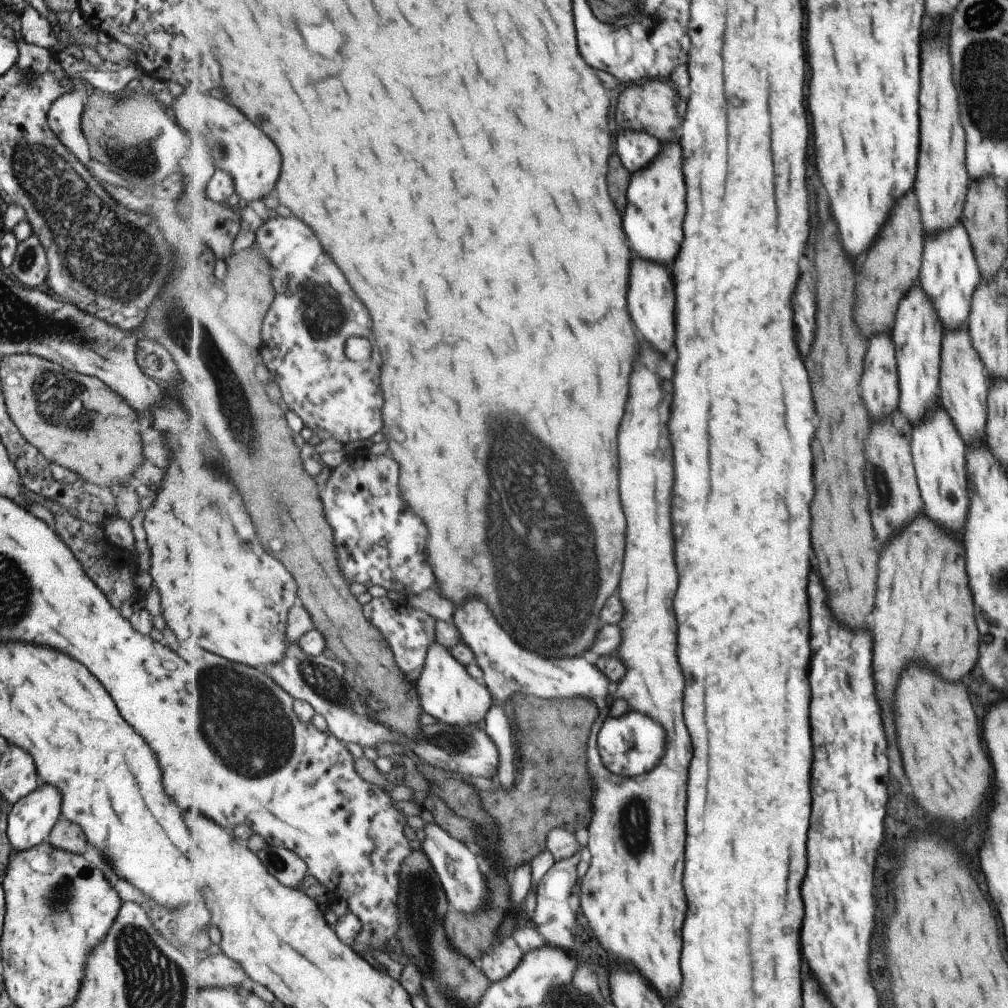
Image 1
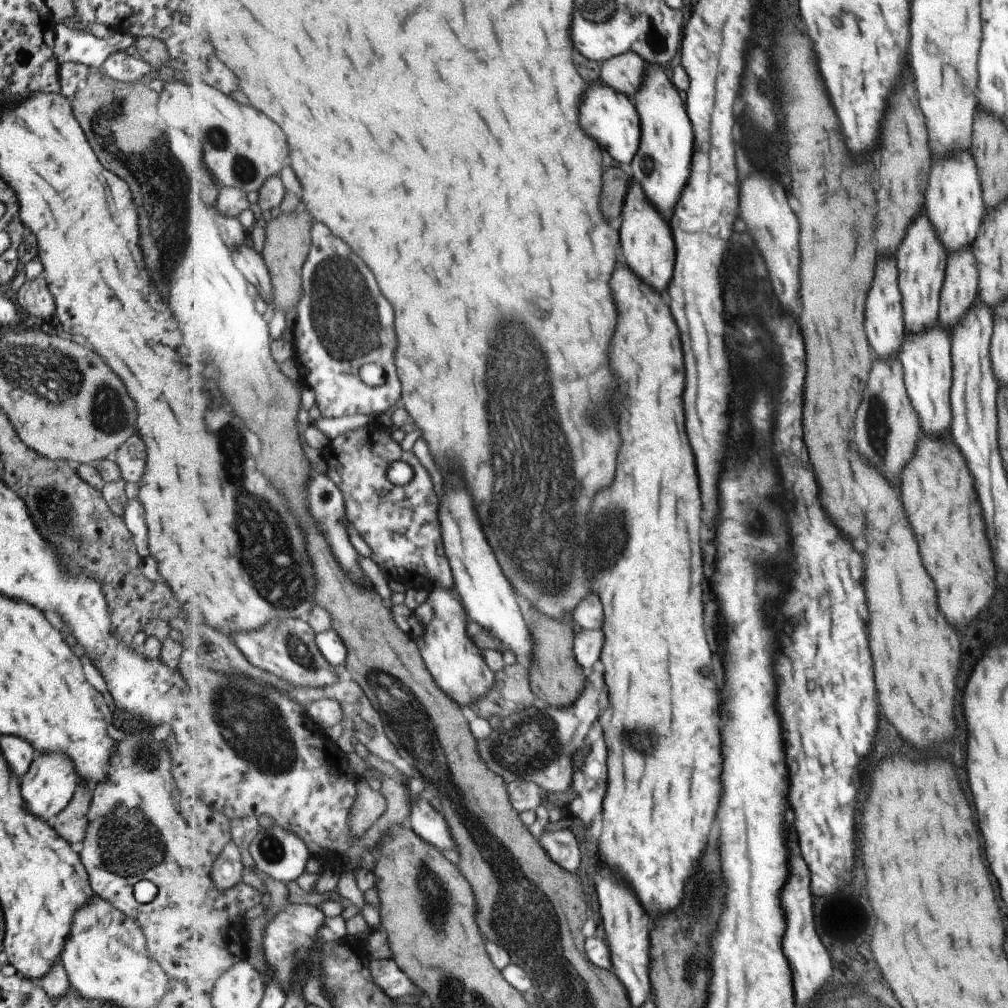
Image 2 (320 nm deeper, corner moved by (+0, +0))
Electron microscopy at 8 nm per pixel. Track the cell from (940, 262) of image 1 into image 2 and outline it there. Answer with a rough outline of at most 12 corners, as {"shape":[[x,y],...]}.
{"shape":[[969,149],[932,158],[926,215],[949,252],[983,224]]}

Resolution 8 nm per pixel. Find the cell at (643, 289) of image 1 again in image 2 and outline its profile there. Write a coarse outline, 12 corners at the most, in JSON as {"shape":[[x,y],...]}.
{"shape":[[632,176],[622,210],[624,259],[665,290],[671,224]]}

